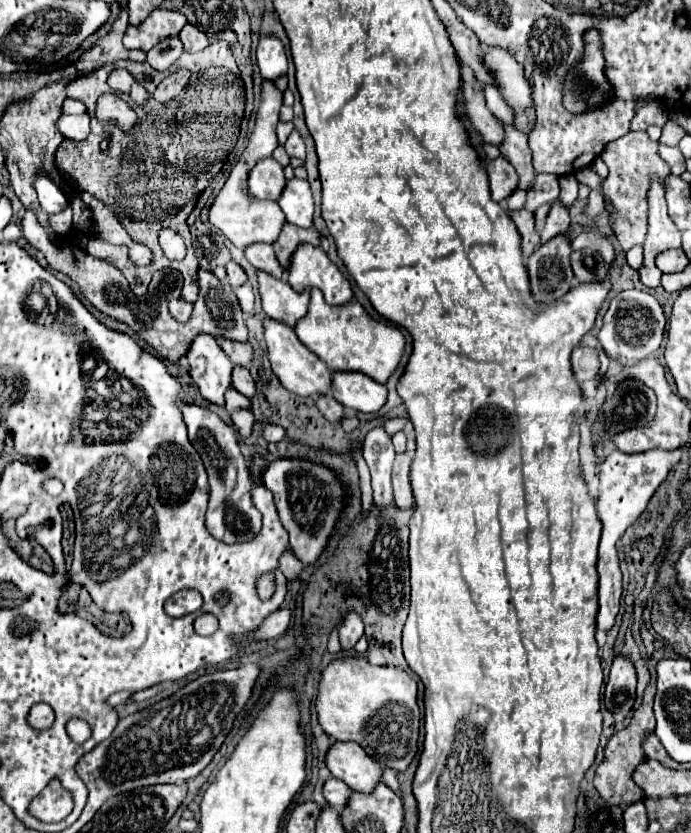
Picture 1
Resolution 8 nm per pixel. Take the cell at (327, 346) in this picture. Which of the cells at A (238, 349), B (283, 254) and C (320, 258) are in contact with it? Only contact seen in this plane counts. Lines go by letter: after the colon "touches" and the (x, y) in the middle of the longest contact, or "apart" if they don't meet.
A: apart
B: apart
C: touches (326, 300)

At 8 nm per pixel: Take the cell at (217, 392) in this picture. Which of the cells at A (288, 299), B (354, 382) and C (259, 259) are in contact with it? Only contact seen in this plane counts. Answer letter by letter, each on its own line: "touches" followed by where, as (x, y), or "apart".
A: apart
B: apart
C: apart

